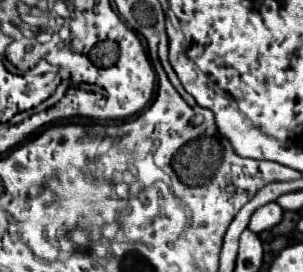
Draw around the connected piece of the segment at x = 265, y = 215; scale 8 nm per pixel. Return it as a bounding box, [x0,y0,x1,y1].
[250,202,284,234]

